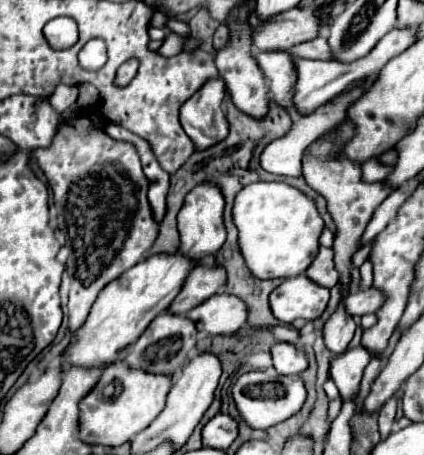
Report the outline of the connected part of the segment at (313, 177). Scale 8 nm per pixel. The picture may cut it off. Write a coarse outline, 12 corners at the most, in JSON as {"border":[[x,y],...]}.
{"border":[[303,158],[303,178],[337,224],[343,292],[351,254],[375,208],[391,194],[361,180],[361,166]]}

